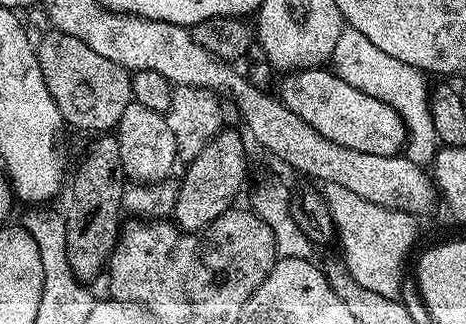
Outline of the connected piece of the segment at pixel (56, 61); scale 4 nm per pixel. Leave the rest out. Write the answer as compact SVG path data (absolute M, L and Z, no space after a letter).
M48 31L36 45L36 58L42 67L42 79L46 79L46 91L50 91L61 111L65 126L112 131L122 119L122 111L133 104L129 70L118 63L110 63L110 59L86 47L86 43L74 39L74 35Z

